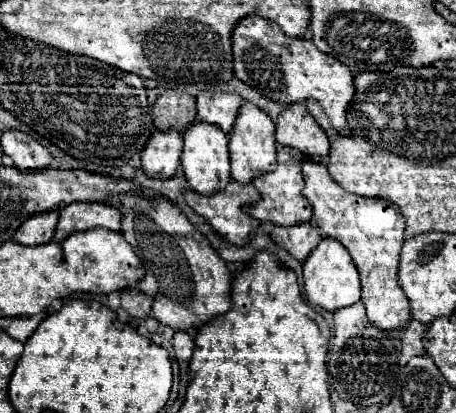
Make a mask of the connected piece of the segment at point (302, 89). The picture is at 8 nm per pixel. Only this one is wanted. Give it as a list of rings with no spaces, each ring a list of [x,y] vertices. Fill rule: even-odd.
[[[256,14],[246,16],[232,34],[232,50],[234,50],[234,74],[244,84],[258,88],[258,92],[282,106],[290,106],[296,102],[306,102],[308,98],[318,100],[330,118],[332,126],[340,130],[344,136],[352,134],[352,128],[346,122],[348,108],[352,104],[356,86],[354,74],[348,66],[344,66],[334,56],[328,56],[316,48],[316,44],[308,38],[290,40],[280,28]]]

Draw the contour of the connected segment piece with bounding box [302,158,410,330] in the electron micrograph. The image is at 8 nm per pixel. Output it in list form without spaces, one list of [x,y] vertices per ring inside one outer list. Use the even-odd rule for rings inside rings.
[[[304,158],[302,174],[306,180],[304,198],[310,202],[310,206],[314,210],[314,224],[322,230],[322,236],[338,240],[350,252],[350,256],[352,256],[352,260],[360,272],[362,304],[366,306],[370,324],[378,326],[380,330],[392,330],[392,328],[406,326],[410,320],[410,304],[406,302],[406,296],[402,294],[402,290],[398,286],[398,258],[400,258],[400,250],[404,244],[404,226],[406,226],[400,210],[388,200],[364,198],[364,196],[356,196],[356,194],[346,192],[340,184],[334,182],[334,178],[330,176],[330,172],[324,164],[312,162],[310,158]]]

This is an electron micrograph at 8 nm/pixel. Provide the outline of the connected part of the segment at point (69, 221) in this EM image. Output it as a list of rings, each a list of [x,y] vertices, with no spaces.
[[[90,202],[70,204],[60,210],[54,242],[64,242],[70,234],[90,230],[96,226],[120,232],[120,218],[122,218],[120,210],[106,204],[90,204]]]

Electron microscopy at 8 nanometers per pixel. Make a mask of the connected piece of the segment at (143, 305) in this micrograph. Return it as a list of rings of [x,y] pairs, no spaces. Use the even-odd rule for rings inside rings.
[[[130,288],[130,290],[122,290],[122,308],[134,316],[134,318],[146,318],[150,316],[152,310],[152,298],[146,296],[144,292],[140,292],[138,288]]]

